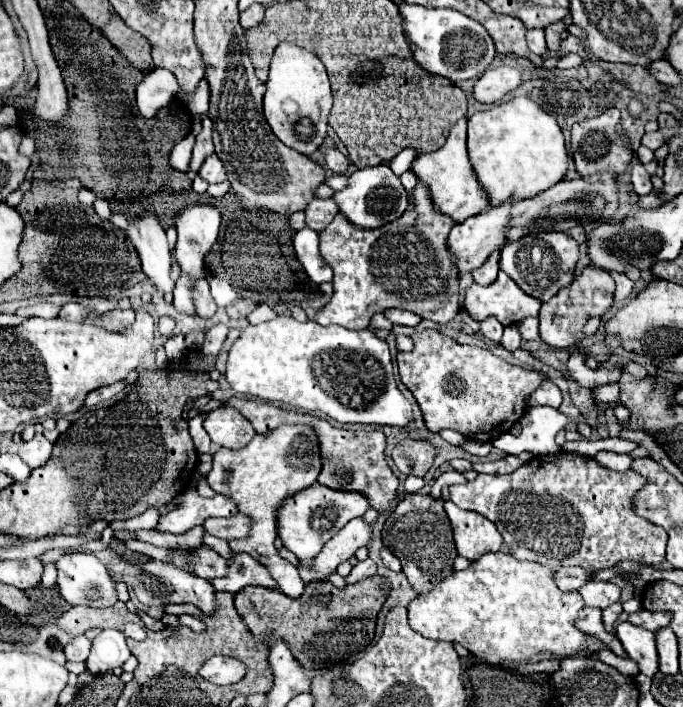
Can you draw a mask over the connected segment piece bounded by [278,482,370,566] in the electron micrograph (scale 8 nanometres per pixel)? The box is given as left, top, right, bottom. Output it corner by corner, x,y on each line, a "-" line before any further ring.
316,482
282,504
278,512
278,536
282,538
284,546
298,556
298,560
310,566
312,560
320,554
322,546
352,518
362,516
368,508
370,508
370,502
364,494
340,492

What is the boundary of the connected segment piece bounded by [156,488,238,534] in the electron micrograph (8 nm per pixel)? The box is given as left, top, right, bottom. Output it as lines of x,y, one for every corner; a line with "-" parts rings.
188,488
182,494
182,504
178,508
174,508
166,518
162,516
156,530
184,534
192,526
202,524
206,518
234,516
234,514
238,514
238,508
236,508
234,500
226,498
224,494
214,494
212,498
202,498
196,492
196,488

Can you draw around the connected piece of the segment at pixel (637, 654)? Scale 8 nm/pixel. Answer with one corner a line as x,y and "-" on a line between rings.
622,622
616,628
616,636
622,642
626,654
638,662
640,672
652,678
658,672
658,650
654,632
630,622

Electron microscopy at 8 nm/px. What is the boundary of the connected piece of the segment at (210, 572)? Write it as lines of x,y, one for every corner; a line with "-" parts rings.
200,546
192,562
194,562
194,574
204,580
224,578
228,570
228,562
208,546

